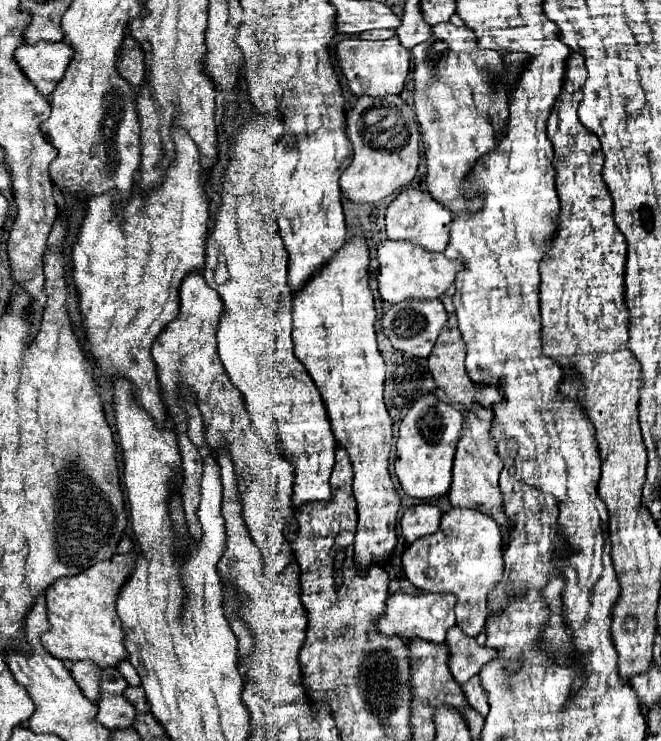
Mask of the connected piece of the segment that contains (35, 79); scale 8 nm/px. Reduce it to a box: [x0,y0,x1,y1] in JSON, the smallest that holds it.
[15,40,71,96]

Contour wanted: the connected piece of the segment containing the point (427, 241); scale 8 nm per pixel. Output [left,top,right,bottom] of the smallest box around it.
[385,188,453,252]

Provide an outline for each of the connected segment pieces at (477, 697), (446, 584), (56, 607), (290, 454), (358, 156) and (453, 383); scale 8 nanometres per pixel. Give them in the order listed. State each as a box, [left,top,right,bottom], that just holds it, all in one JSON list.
[[461,676,489,716],[401,508,503,636],[41,554,137,668],[203,114,335,506],[339,96,419,204],[429,316,503,410]]

